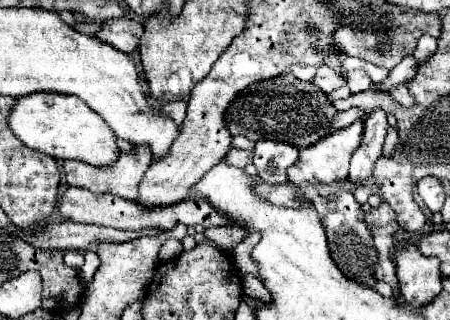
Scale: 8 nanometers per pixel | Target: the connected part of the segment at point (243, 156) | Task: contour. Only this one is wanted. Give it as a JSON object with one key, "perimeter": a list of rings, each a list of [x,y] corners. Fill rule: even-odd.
{"perimeter":[[[232,148],[226,154],[226,162],[232,164],[232,166],[238,166],[238,168],[244,168],[250,160],[252,160],[252,152],[248,152],[248,150],[236,150],[236,148]]]}

